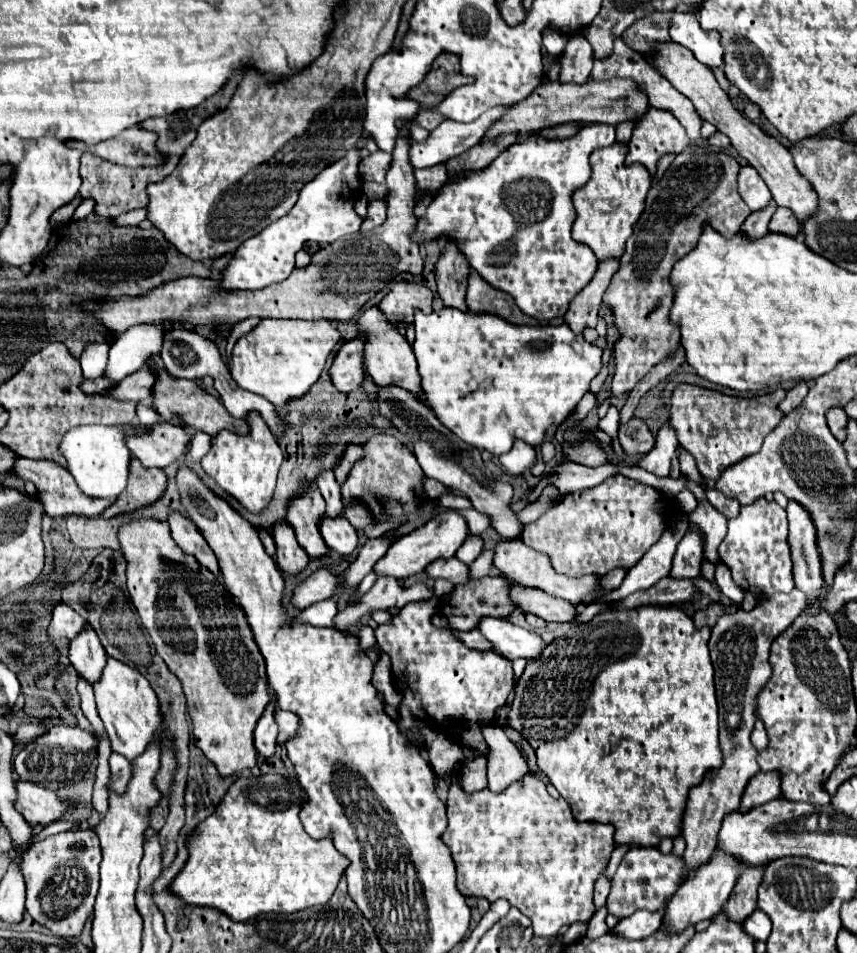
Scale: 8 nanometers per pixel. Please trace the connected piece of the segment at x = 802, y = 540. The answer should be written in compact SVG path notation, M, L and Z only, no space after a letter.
M789 502L787 518L789 518L787 542L791 546L795 588L807 594L809 604L815 604L817 592L823 586L821 568L819 568L819 552L815 544L815 524L809 512L797 502Z

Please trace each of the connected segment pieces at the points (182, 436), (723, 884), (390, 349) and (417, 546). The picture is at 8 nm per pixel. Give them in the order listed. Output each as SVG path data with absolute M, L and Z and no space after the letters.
M169 422L153 426L145 436L127 438L127 446L143 468L167 468L185 456L193 434L185 426Z
M715 852L711 856L709 862L705 862L703 866L699 866L695 870L695 874L691 874L691 878L687 878L683 882L683 886L679 886L679 890L671 896L671 900L665 906L665 914L663 914L663 924L671 930L671 932L681 932L685 930L689 924L697 924L701 920L709 920L713 918L713 914L717 914L723 904L727 902L737 878L739 878L739 862L735 862L735 858L731 858L731 854L719 854Z
M373 306L361 314L359 330L369 334L369 340L365 344L365 368L371 374L373 382L377 386L391 386L391 384L399 386L407 392L413 392L419 398L423 394L423 388L421 388L415 354L413 354L409 342L395 330L395 326L391 326L389 322L383 320L383 314L377 310L377 306Z
M441 510L425 526L421 526L421 528L409 532L407 536L401 536L399 540L395 540L391 544L391 548L387 550L387 554L375 564L373 570L377 572L377 576L393 576L397 580L403 580L407 576L423 572L427 568L427 564L431 564L433 560L453 558L467 536L469 536L467 520L455 510Z

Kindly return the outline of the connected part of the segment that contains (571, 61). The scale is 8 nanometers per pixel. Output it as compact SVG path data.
M583 36L569 38L565 52L561 56L561 76L559 82L575 82L583 84L589 80L593 68L593 48Z

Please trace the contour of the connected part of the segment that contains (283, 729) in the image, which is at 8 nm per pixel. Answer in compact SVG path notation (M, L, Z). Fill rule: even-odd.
M281 708L275 710L275 720L279 726L279 734L277 734L277 742L285 744L285 740L289 740L291 736L295 736L297 728L299 728L299 718L291 712L285 712Z

